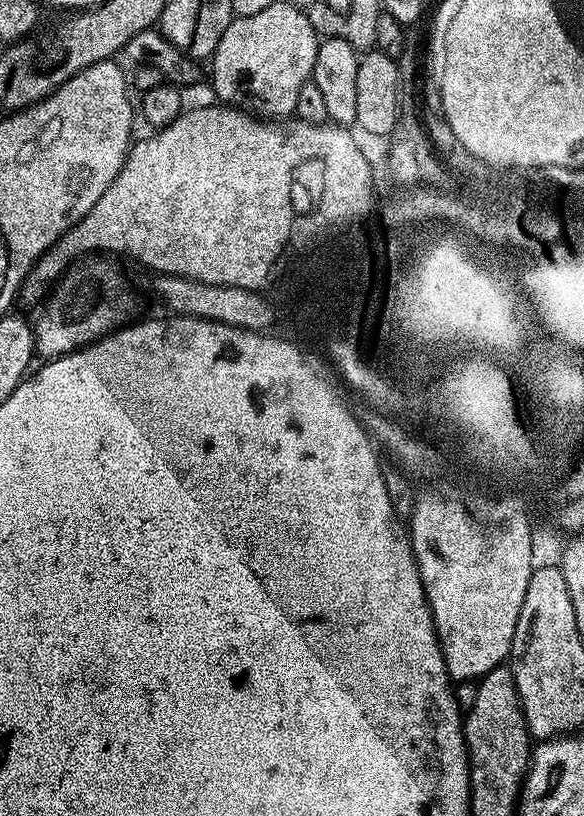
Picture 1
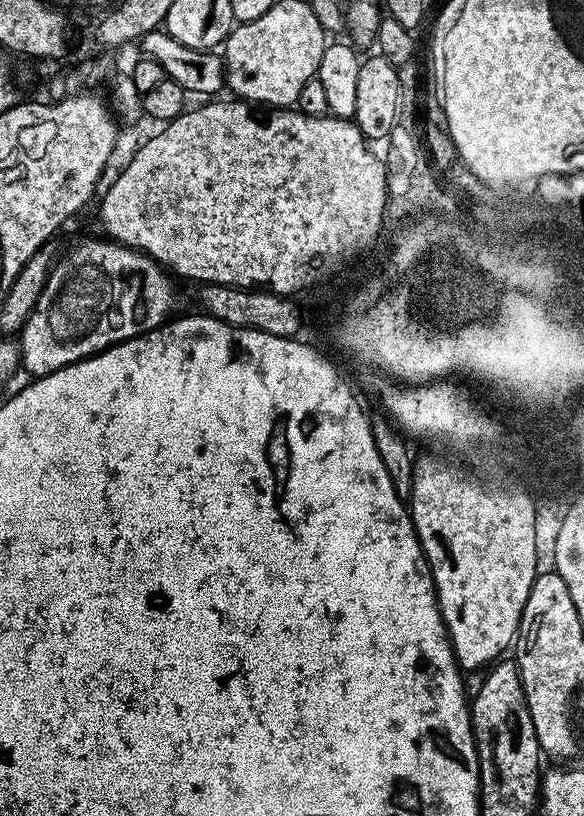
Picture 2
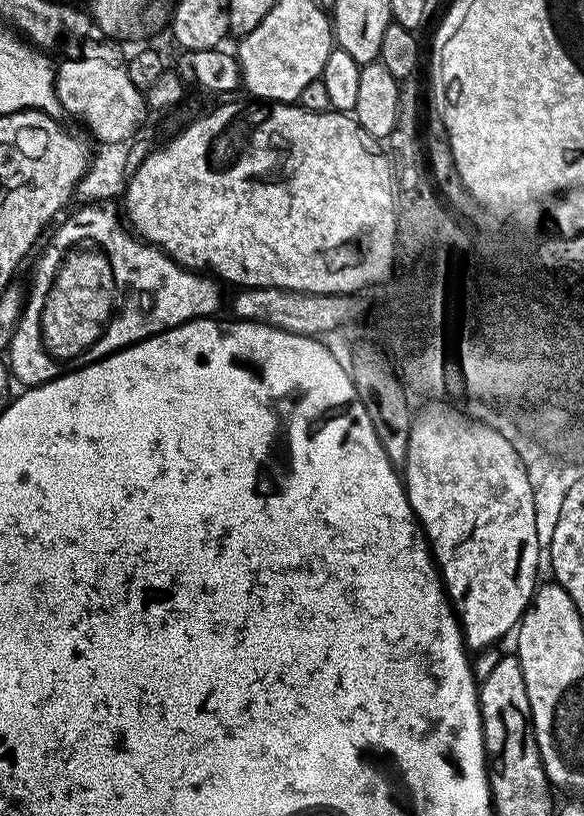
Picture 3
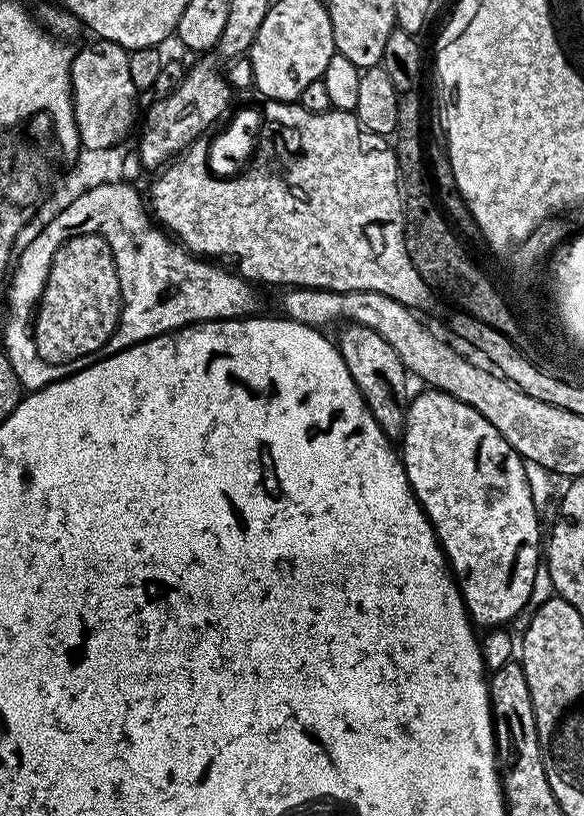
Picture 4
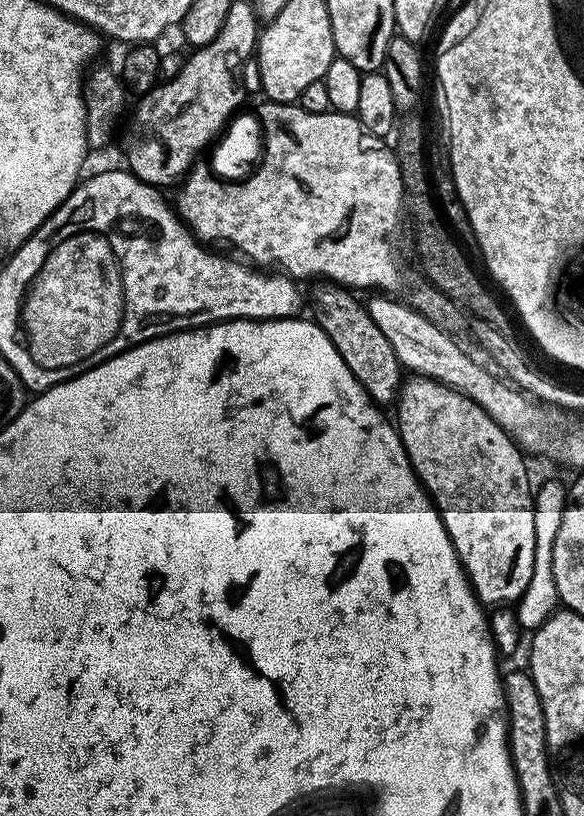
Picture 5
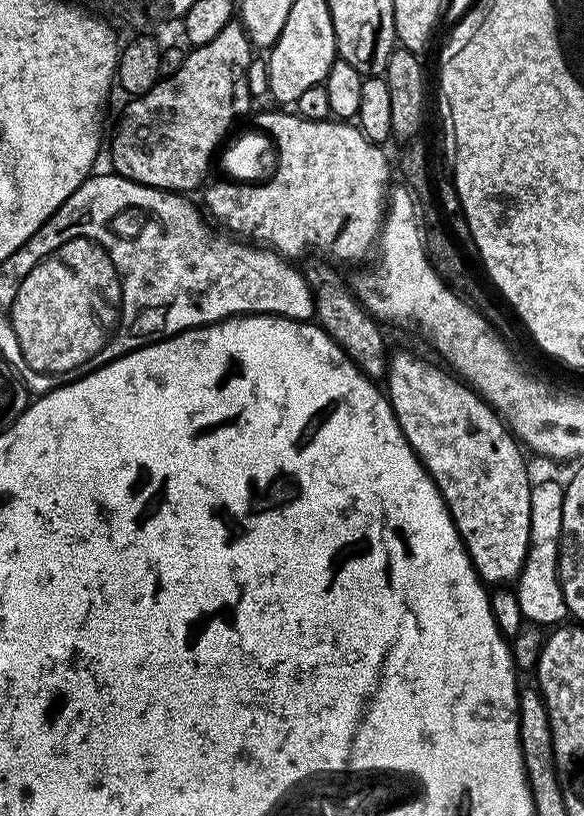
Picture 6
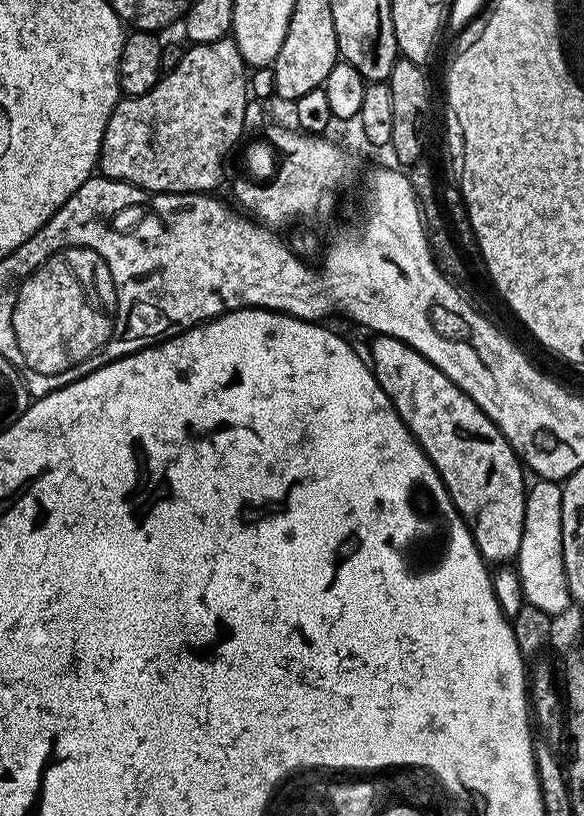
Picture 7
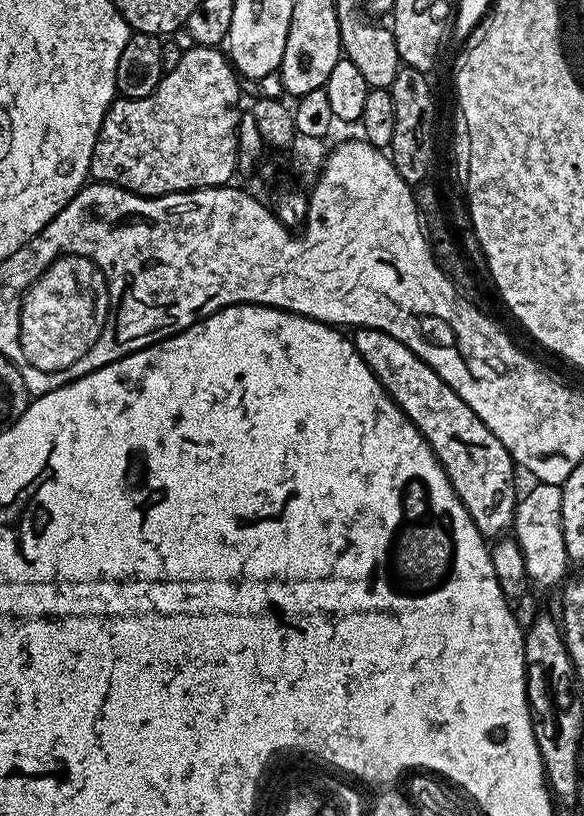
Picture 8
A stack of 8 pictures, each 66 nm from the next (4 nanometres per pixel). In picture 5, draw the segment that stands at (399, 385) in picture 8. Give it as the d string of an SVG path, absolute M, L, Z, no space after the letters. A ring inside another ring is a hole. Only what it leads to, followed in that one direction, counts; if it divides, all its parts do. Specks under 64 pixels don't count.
M409 375L401 383L394 409L400 440L412 469L432 497L477 600L484 606L508 606L520 601L530 583L534 563L534 484L528 481L525 453L482 406L430 377Z

